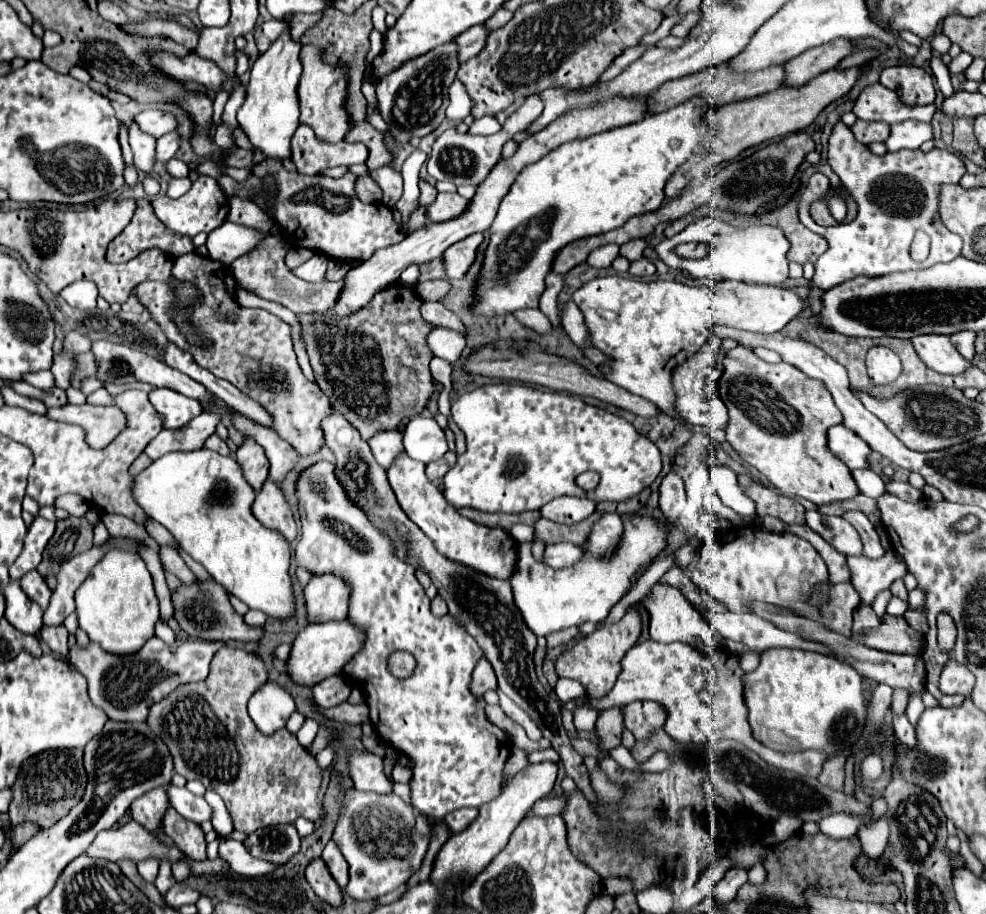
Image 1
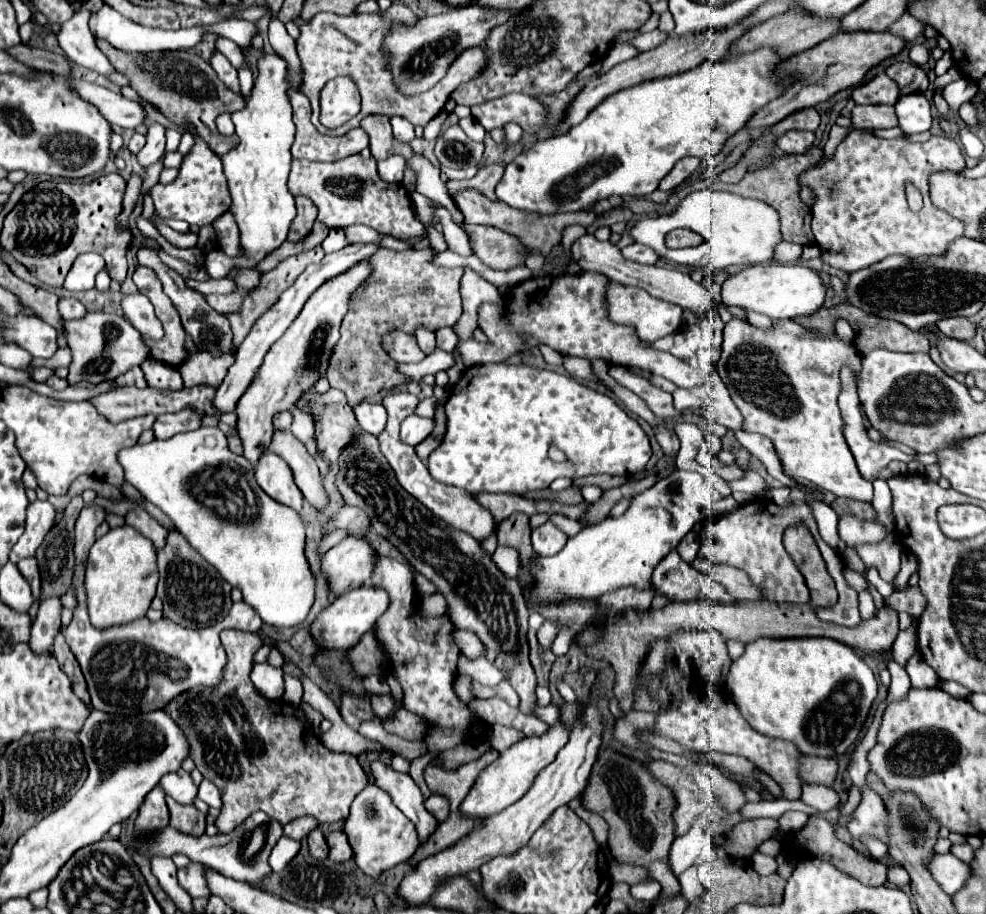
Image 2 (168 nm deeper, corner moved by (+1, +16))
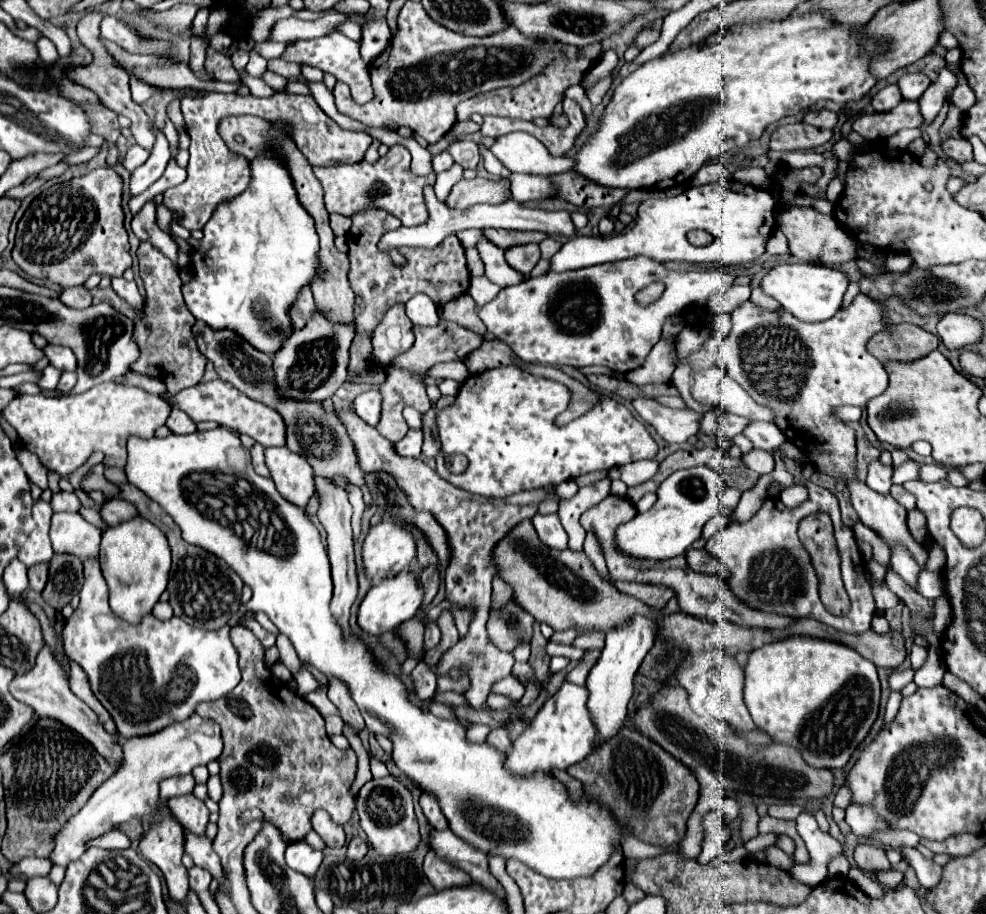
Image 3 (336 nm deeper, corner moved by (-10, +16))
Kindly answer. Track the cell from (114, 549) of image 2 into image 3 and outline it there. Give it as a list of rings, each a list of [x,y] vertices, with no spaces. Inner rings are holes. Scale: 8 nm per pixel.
[[[142,516],[108,528],[102,534],[100,566],[110,588],[112,612],[128,624],[140,624],[144,614],[150,614],[160,594],[166,590],[170,572],[170,548],[158,526]]]

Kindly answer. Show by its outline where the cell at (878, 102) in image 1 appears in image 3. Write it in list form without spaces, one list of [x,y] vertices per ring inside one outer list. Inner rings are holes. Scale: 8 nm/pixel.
[[[888,84],[886,88],[882,88],[880,92],[876,92],[872,96],[872,106],[876,112],[888,112],[892,110],[898,102],[902,100],[902,94],[900,94],[900,88],[896,84]]]

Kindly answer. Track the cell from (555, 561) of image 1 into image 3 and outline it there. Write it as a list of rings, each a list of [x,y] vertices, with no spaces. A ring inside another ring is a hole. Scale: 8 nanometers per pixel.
[[[536,514],[532,518],[532,524],[534,524],[536,532],[538,532],[538,538],[548,548],[554,548],[554,550],[568,548],[568,534],[564,532],[564,528],[560,524],[560,518],[556,514],[548,514],[548,516]]]

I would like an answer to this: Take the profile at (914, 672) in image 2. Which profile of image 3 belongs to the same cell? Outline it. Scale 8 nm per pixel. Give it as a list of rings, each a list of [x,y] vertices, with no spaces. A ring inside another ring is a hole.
[[[912,646],[912,652],[910,652],[910,662],[912,662],[912,668],[918,670],[924,666],[924,662],[928,660],[928,650],[924,646]]]

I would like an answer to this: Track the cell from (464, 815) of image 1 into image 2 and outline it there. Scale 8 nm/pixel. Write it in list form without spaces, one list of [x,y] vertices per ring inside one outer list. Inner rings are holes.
[[[431,794],[431,796],[425,800],[425,810],[431,812],[439,822],[443,822],[443,820],[449,818],[449,800],[447,800],[445,796]]]

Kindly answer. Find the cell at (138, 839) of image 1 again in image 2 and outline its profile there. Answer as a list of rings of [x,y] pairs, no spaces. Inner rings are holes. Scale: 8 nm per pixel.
[[[253,812],[243,824],[239,824],[233,832],[229,834],[215,834],[215,836],[191,836],[191,834],[183,834],[177,832],[175,828],[165,828],[165,832],[161,832],[161,836],[157,836],[157,848],[153,848],[153,852],[149,852],[149,856],[173,856],[173,854],[185,854],[189,856],[193,862],[199,862],[203,866],[209,866],[229,878],[247,882],[255,888],[261,888],[259,882],[269,876],[273,870],[267,862],[271,848],[277,844],[277,840],[283,836],[283,826],[277,824],[277,820],[269,818],[265,812]]]

